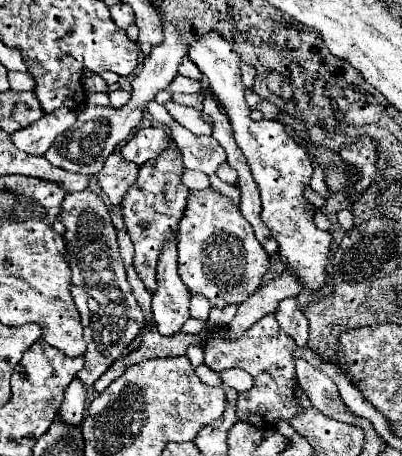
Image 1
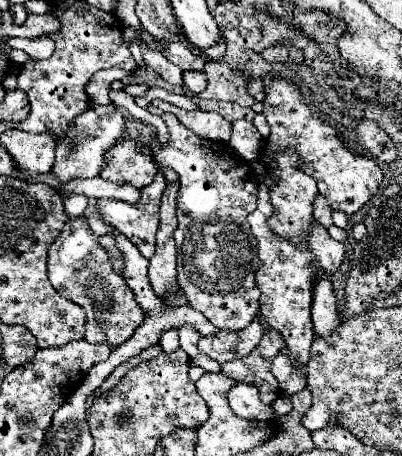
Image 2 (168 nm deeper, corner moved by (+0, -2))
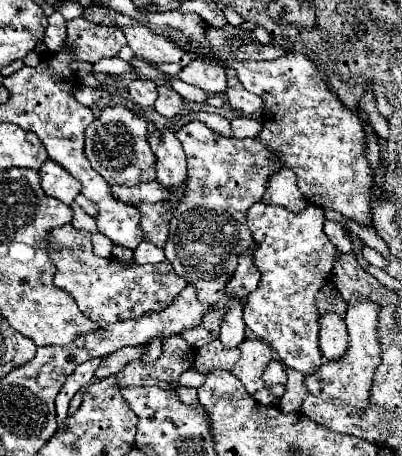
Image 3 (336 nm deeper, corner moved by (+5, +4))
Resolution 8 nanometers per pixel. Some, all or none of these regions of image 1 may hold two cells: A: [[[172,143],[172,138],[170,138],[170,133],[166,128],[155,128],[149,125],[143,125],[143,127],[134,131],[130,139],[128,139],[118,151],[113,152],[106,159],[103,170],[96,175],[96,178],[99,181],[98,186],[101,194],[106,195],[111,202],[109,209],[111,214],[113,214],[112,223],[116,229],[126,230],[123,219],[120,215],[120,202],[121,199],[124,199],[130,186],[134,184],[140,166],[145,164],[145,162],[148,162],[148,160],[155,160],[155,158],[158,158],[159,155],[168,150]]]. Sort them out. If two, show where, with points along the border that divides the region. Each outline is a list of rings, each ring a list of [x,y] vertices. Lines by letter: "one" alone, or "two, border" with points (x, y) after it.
A: two, border (119, 150), (123, 157), (134, 162), (139, 167)

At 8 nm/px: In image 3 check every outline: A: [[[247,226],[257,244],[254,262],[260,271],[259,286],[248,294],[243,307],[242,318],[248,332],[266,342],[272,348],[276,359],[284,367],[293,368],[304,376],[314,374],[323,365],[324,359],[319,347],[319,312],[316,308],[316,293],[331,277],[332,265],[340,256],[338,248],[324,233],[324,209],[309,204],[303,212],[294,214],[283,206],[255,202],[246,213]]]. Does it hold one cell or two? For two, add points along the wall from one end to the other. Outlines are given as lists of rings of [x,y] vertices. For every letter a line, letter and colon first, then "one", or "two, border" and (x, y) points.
A: one

